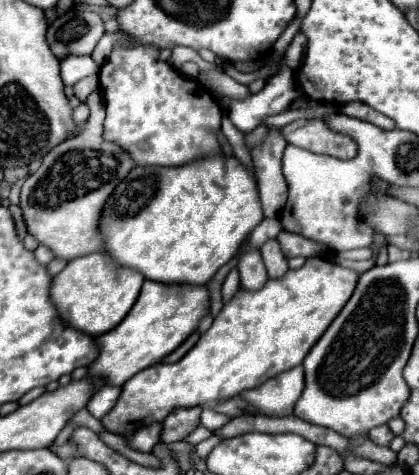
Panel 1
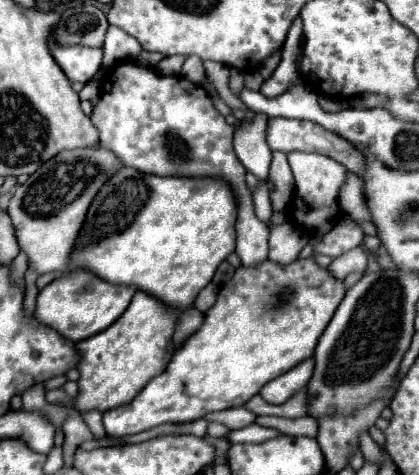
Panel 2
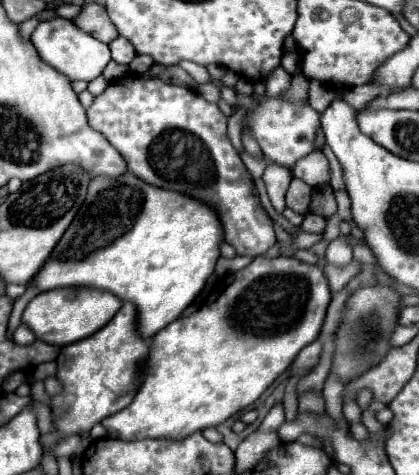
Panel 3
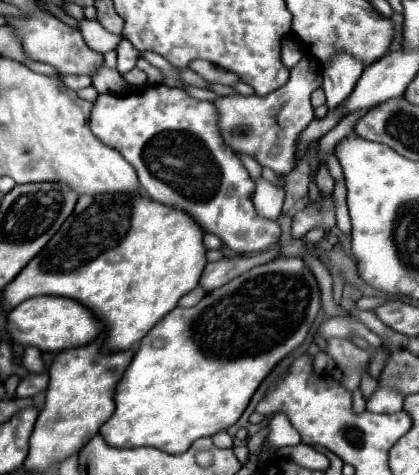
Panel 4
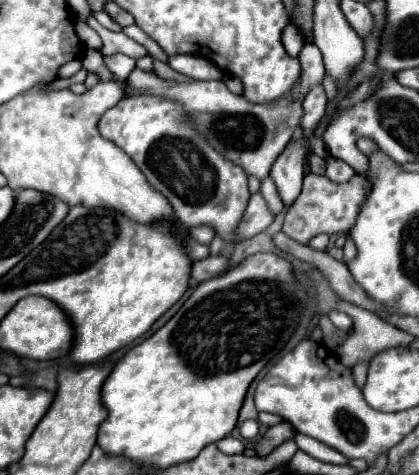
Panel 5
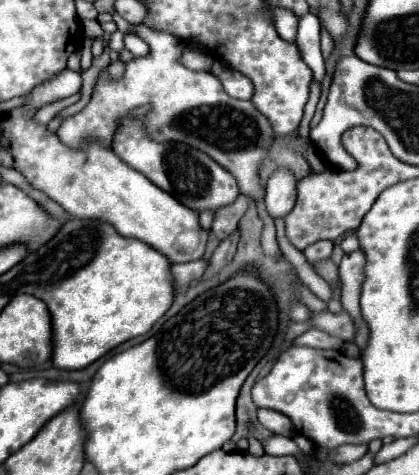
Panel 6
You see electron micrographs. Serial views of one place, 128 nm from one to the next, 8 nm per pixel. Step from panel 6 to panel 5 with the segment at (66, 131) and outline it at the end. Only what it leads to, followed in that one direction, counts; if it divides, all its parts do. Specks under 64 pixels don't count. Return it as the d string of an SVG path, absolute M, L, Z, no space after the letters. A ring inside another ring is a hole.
M310 42L304 44L298 60L302 66L302 74L296 88L270 104L252 104L244 96L232 94L226 88L226 84L220 80L216 82L194 80L188 84L178 84L178 82L162 80L156 74L138 70L138 68L130 72L128 84L142 90L142 94L158 94L170 100L180 100L184 104L184 110L190 116L190 122L206 136L206 140L210 140L210 144L218 152L222 152L228 160L244 166L246 174L252 174L264 180L270 174L274 160L290 142L294 130L300 126L300 120L304 116L304 110L302 110L304 96L312 90L312 86L322 84L322 78L324 78L322 54L314 44Z

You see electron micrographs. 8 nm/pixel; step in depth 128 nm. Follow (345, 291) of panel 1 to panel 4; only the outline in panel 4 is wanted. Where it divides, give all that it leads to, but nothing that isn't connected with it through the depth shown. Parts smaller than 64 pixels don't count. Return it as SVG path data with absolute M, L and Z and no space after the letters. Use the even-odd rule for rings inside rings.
M282 258L256 266L232 282L208 292L192 308L174 308L140 342L132 364L116 388L116 410L102 424L100 434L110 446L154 446L168 454L182 454L202 436L214 436L232 426L250 398L272 372L308 336L320 310L320 288L300 258Z

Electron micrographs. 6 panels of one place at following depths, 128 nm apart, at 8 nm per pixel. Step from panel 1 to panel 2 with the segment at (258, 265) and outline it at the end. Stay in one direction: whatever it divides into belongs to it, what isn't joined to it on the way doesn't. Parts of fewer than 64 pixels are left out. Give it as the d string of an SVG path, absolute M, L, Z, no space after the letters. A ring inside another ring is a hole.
M122 62L108 72L108 78L102 82L100 102L92 112L92 124L100 132L100 144L112 150L124 166L132 166L140 172L160 174L160 176L216 176L224 178L232 184L236 200L238 200L238 220L236 220L236 254L242 266L258 266L268 256L268 224L258 220L254 214L252 194L244 180L244 166L232 152L232 134L234 128L226 124L224 116L214 108L208 92L186 80L184 76L162 76L154 68L136 64L136 62Z

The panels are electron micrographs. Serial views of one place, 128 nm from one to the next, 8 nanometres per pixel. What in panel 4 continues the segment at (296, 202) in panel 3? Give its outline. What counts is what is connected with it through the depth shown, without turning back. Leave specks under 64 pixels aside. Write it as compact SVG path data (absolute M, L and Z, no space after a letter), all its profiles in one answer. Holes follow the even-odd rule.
M264 178L256 180L256 194L254 194L254 206L260 216L276 220L282 212L282 202L284 202L285 192L282 188L276 188Z

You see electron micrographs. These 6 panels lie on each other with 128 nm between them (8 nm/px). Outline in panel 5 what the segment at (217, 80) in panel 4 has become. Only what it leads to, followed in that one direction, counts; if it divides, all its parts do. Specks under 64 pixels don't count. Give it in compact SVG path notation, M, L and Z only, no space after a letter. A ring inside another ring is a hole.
M184 54L184 56L174 56L170 58L170 68L174 68L180 74L186 74L194 80L222 80L224 72L212 64L204 56L196 54Z

